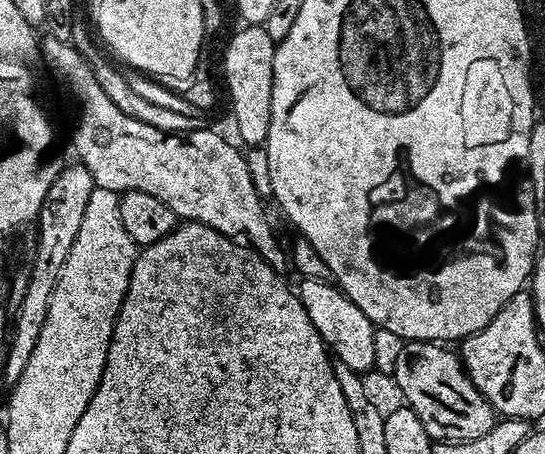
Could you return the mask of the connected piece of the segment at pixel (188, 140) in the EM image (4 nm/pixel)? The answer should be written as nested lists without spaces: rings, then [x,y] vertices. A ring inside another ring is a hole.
[[[46,38],[42,42],[41,39],[40,58],[50,69],[59,92],[66,97],[70,109],[70,142],[78,153],[77,161],[92,172],[97,189],[148,192],[148,196],[156,196],[156,200],[172,208],[180,220],[204,224],[232,240],[232,244],[254,250],[275,270],[285,271],[287,251],[278,247],[262,208],[264,200],[253,186],[243,151],[233,141],[230,143],[209,128],[165,134],[160,128],[152,128],[152,124],[124,116],[108,100],[92,68],[88,68],[88,60],[80,56],[73,41]]]

